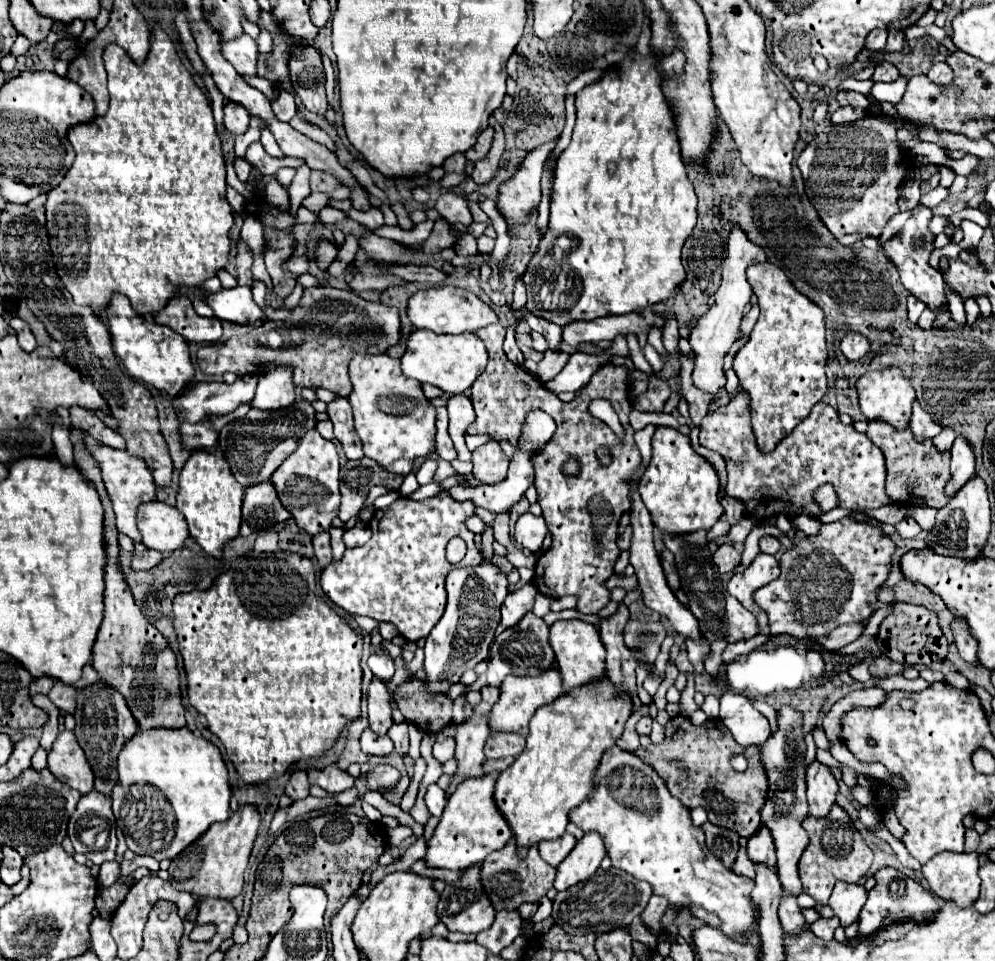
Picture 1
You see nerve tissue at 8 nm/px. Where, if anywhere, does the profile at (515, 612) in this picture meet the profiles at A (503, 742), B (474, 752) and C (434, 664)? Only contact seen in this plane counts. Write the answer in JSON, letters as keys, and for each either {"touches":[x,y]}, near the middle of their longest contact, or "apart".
{"A":"apart","B":"apart","C":{"touches":[500,617]}}

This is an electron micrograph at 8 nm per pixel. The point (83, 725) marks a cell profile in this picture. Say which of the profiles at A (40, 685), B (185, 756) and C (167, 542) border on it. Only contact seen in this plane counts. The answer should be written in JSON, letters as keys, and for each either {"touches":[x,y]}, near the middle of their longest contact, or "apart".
{"A":"apart","B":{"touches":[117,756]},"C":"apart"}

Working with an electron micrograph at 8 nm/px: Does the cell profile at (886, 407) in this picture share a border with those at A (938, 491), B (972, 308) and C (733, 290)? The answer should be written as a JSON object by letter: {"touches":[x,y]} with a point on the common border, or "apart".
{"A":{"touches":[888,422]},"B":"apart","C":"apart"}

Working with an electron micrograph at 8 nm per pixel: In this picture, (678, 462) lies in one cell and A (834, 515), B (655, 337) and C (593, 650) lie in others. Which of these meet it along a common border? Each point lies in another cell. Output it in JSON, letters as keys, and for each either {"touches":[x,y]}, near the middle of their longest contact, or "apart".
{"A":"apart","B":"apart","C":"apart"}

